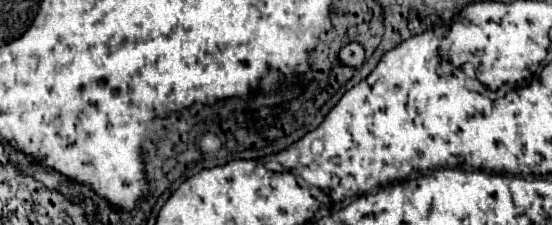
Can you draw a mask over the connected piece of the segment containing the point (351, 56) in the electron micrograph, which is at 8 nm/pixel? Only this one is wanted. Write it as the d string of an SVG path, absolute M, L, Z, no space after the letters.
M349 44L349 46L345 46L343 54L345 54L345 64L347 66L359 68L363 64L363 60L365 60L365 52L363 52L361 44Z

